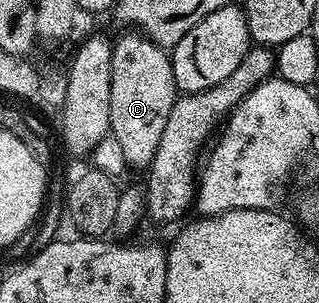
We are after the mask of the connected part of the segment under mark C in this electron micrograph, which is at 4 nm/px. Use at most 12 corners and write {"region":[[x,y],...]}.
{"region":[[112,43],[110,135],[146,169],[178,91],[170,55]]}

